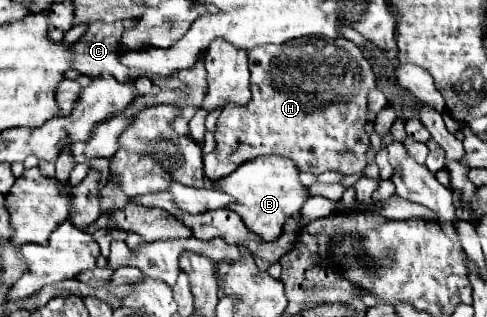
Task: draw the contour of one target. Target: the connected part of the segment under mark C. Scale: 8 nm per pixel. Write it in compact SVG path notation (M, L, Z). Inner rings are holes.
M136 18L128 22L90 22L86 34L74 44L76 46L76 62L74 70L86 76L100 76L100 72L112 74L118 82L130 82L130 68L124 68L122 54L126 52L120 44L122 34L136 26Z

